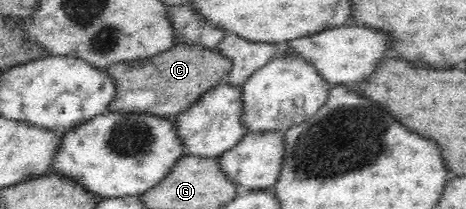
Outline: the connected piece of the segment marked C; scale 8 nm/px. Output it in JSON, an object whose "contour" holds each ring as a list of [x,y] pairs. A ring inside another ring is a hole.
{"contour":[[[179,42],[167,51],[158,54],[158,56],[150,57],[150,60],[116,63],[112,65],[112,68],[108,68],[106,71],[112,74],[118,87],[118,94],[116,94],[114,101],[110,101],[107,110],[112,112],[150,112],[168,117],[182,114],[206,92],[225,82],[224,78],[228,76],[233,65],[232,60],[223,56],[217,48],[206,48],[201,44]]]}

